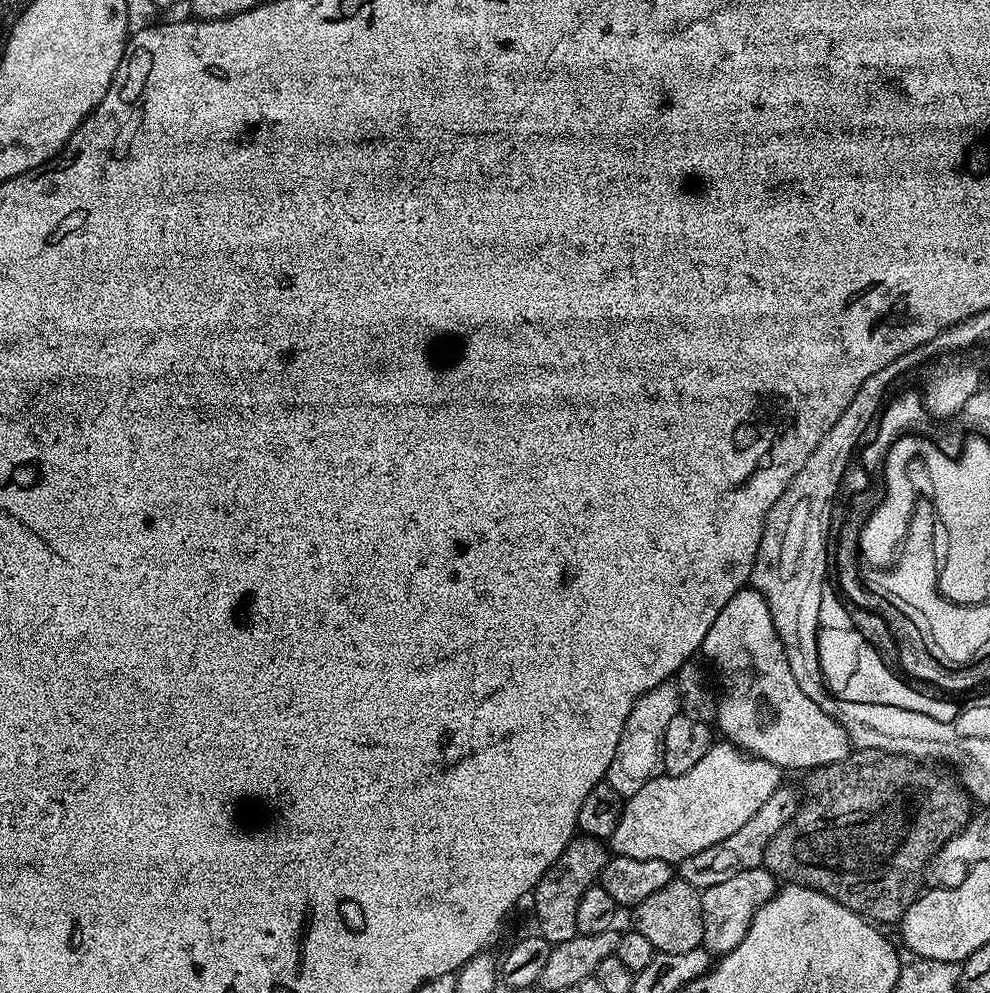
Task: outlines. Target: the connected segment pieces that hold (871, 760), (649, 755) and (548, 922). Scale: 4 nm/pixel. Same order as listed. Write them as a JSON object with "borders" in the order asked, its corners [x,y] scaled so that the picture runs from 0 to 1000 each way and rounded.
{"borders":[[[[868,754],[858,756],[857,761],[846,767],[817,776],[815,778],[816,798],[820,803],[813,810],[811,807],[807,811],[804,821],[800,823],[800,827],[790,836],[786,836],[786,840],[782,840],[782,844],[778,844],[772,857],[771,873],[775,874],[785,887],[809,890],[811,894],[821,894],[834,900],[839,906],[845,906],[860,918],[880,920],[882,923],[893,922],[895,930],[904,932],[913,923],[913,918],[919,909],[918,903],[915,904],[914,900],[909,898],[909,893],[922,881],[923,864],[926,863],[925,858],[930,858],[929,850],[933,850],[933,846],[941,846],[941,842],[958,842],[958,838],[962,838],[962,834],[966,834],[966,830],[973,834],[976,829],[973,817],[978,812],[978,810],[969,809],[974,802],[966,802],[966,798],[962,797],[964,790],[949,790],[954,781],[948,776],[940,777],[939,774],[932,773],[927,766],[920,764],[923,763],[917,759],[908,761],[902,757],[892,757],[887,754]]],[[[672,687],[657,695],[640,707],[636,715],[636,723],[632,723],[632,731],[628,735],[628,743],[624,747],[624,755],[620,759],[620,767],[616,767],[616,775],[612,789],[627,802],[633,804],[644,800],[653,788],[668,780],[671,772],[671,740],[673,731],[677,731],[677,723],[688,720],[687,700],[682,688]]],[[[589,840],[583,841],[572,856],[552,876],[552,880],[542,888],[539,895],[541,902],[541,931],[544,942],[552,945],[556,952],[576,949],[583,943],[584,908],[594,894],[606,885],[606,878],[612,873],[616,858],[607,847]]]]}

